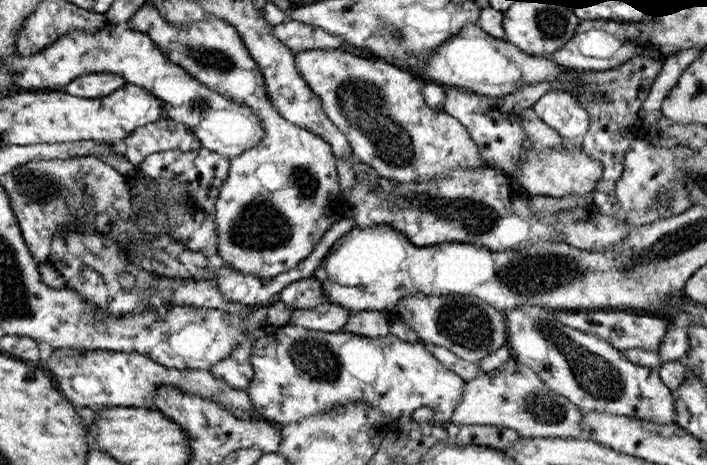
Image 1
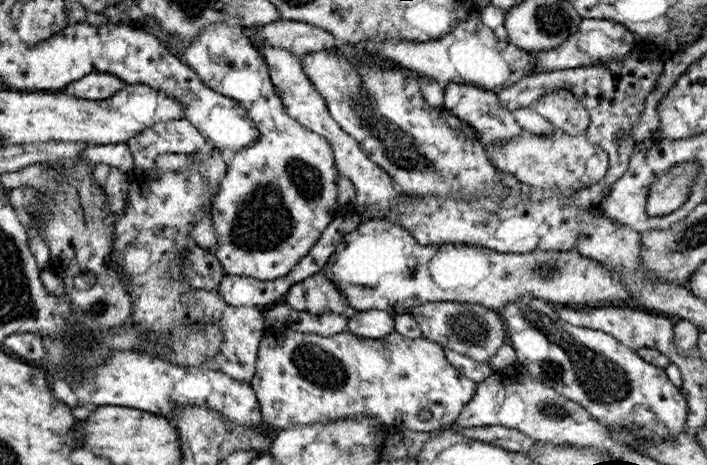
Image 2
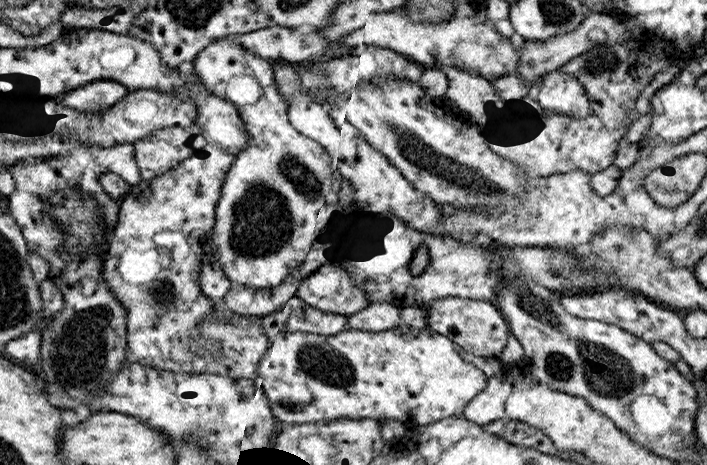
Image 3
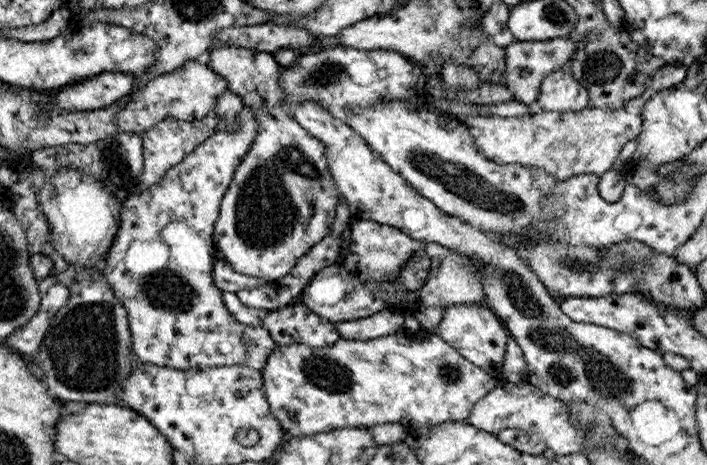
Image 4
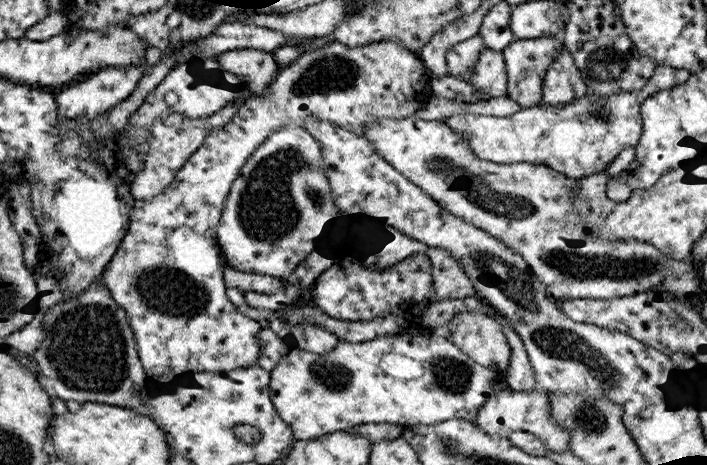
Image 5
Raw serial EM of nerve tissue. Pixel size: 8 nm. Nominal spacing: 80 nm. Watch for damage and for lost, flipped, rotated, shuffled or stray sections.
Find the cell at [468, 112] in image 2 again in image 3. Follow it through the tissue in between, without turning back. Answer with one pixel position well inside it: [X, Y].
[470, 94]

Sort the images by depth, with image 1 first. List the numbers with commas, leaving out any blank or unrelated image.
1, 2, 3, 4, 5

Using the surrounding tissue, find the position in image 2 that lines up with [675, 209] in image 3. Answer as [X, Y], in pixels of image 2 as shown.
[673, 215]

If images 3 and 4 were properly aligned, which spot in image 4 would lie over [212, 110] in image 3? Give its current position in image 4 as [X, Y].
[214, 104]

